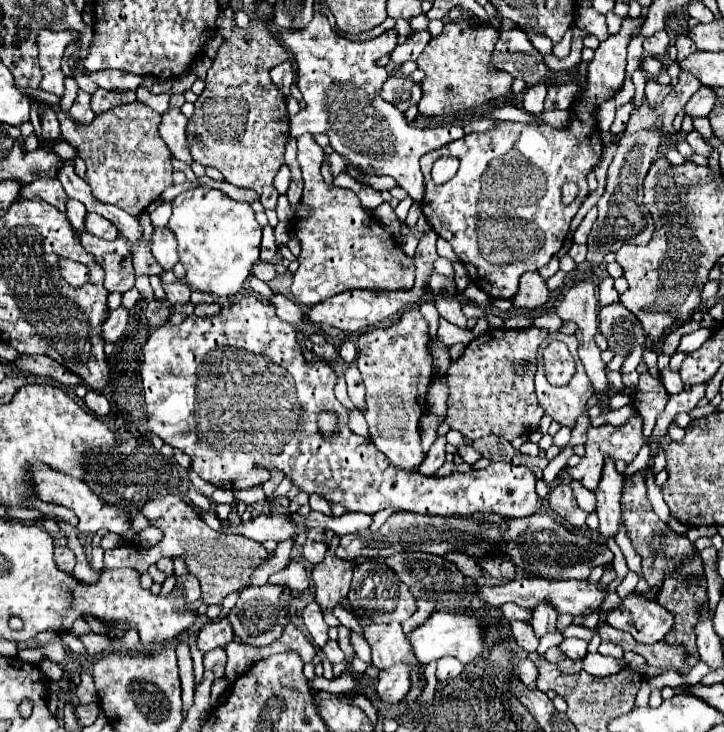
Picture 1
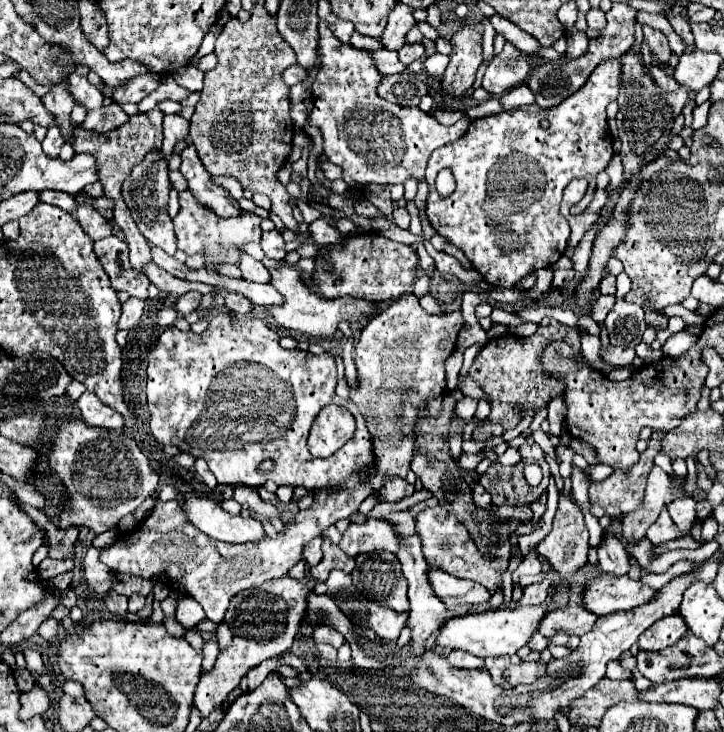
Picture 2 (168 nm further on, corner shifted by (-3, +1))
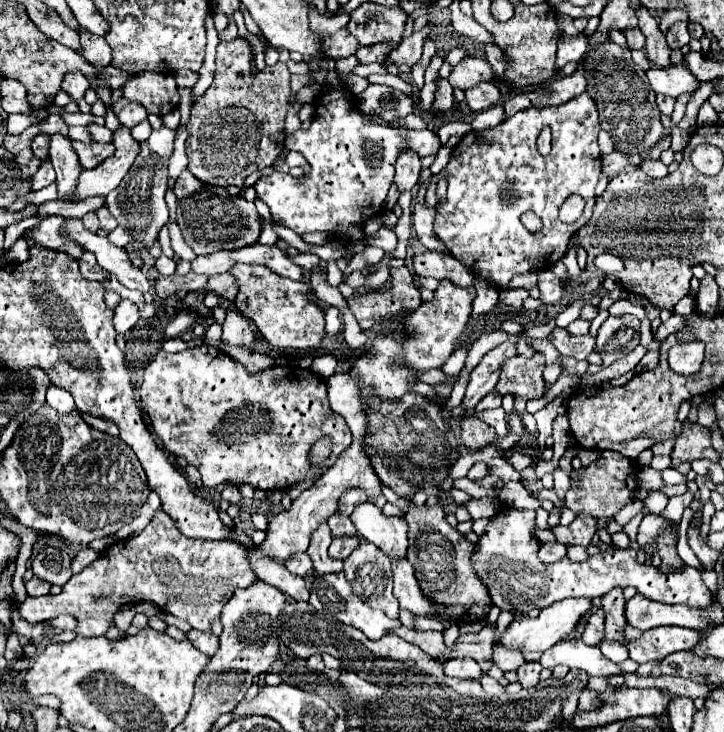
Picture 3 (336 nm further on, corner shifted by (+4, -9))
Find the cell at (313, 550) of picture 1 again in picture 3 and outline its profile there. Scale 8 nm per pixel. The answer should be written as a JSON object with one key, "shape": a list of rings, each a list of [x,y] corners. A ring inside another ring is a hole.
{"shape":[[[299,553],[299,555],[293,555],[293,557],[285,563],[285,567],[287,567],[291,573],[303,577],[303,575],[307,575],[307,573],[311,571],[311,559],[309,559],[307,553]]]}

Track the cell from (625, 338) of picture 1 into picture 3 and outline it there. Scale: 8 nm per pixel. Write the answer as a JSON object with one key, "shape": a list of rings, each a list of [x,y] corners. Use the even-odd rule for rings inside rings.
{"shape":[[[633,315],[609,317],[597,333],[597,351],[603,355],[603,365],[631,353],[641,341],[639,319]]]}

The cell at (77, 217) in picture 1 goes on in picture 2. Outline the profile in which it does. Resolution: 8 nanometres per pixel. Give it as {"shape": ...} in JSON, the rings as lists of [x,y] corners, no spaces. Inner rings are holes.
{"shape":[[[46,189],[46,193],[40,193],[40,201],[42,201],[42,203],[56,205],[56,207],[68,211],[68,213],[74,211],[74,209],[78,209],[78,201],[76,201],[76,197],[70,195],[70,193],[50,193],[50,189]]]}

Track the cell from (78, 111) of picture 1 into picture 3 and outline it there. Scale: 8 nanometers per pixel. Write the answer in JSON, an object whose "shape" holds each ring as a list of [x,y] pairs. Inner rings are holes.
{"shape":[[[67,71],[67,75],[63,77],[63,83],[61,83],[61,89],[67,91],[73,101],[79,101],[83,99],[83,93],[85,89],[89,89],[89,79],[83,75],[83,71]]]}

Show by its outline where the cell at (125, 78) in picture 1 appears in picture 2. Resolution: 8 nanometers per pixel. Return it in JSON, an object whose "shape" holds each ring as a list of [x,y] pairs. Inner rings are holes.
{"shape":[[[144,73],[142,77],[132,77],[126,81],[126,85],[120,85],[114,89],[114,101],[116,103],[140,103],[148,93],[152,93],[160,81],[154,73]]]}

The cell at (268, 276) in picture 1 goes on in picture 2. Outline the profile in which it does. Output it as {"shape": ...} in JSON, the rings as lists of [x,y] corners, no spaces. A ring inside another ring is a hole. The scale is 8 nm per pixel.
{"shape":[[[244,255],[240,259],[240,269],[242,269],[242,277],[248,281],[256,281],[256,283],[268,283],[270,281],[270,271],[256,259],[252,259],[250,255]]]}

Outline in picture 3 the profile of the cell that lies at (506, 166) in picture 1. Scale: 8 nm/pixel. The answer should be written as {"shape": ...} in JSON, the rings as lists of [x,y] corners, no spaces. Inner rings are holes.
{"shape":[[[583,93],[559,107],[541,107],[541,109],[531,107],[515,113],[513,117],[505,119],[493,129],[467,133],[461,139],[461,143],[453,149],[447,167],[439,175],[435,175],[427,187],[427,195],[425,195],[427,207],[439,205],[437,219],[435,219],[437,237],[447,245],[447,249],[453,253],[457,261],[473,269],[473,273],[487,277],[499,289],[505,289],[513,275],[535,271],[543,257],[545,257],[545,269],[547,269],[549,265],[559,261],[559,257],[565,255],[569,247],[569,239],[591,219],[591,211],[595,205],[595,185],[601,173],[601,153],[597,147],[599,131],[601,127],[599,127],[595,101],[589,97],[589,93]],[[543,127],[549,127],[553,135],[553,141],[551,141],[553,149],[545,157],[541,157],[537,151],[537,137]],[[439,179],[447,179],[445,203],[439,203],[439,197],[435,193]],[[573,193],[585,199],[585,211],[581,219],[577,219],[575,223],[563,223],[559,219],[559,209],[563,201]],[[525,211],[533,211],[541,217],[543,231],[529,233],[523,227],[519,217]]]}

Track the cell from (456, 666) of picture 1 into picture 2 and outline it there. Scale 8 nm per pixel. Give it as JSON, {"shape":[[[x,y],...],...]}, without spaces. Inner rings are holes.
{"shape":[[[450,651],[448,661],[450,661],[450,665],[454,665],[458,669],[482,669],[484,667],[484,659],[474,657],[466,651]]]}

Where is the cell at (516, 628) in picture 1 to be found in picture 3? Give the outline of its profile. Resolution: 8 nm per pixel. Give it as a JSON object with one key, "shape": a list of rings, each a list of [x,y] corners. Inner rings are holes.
{"shape":[[[535,661],[521,665],[521,669],[517,669],[517,677],[519,677],[521,687],[529,689],[529,687],[537,685],[539,683],[539,671],[541,671],[541,665],[537,665]]]}

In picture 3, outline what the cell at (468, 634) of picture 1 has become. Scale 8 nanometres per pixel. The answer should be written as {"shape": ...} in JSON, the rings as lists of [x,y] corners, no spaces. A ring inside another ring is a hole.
{"shape":[[[569,597],[569,599],[563,599],[563,601],[555,603],[553,607],[543,609],[541,615],[535,617],[535,619],[523,617],[523,615],[515,617],[513,623],[509,625],[509,629],[505,629],[505,633],[501,635],[501,643],[505,647],[513,647],[513,649],[527,649],[527,651],[543,653],[549,647],[553,647],[557,641],[567,639],[575,631],[575,627],[583,619],[583,615],[587,611],[591,611],[591,607],[593,607],[593,603],[591,603],[589,597]]]}

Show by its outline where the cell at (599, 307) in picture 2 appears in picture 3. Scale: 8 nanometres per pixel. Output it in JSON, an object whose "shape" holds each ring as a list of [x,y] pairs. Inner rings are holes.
{"shape":[[[577,319],[577,321],[573,321],[569,327],[567,327],[567,333],[569,335],[573,335],[573,337],[577,337],[577,335],[587,335],[589,333],[589,321],[583,321],[583,319]]]}

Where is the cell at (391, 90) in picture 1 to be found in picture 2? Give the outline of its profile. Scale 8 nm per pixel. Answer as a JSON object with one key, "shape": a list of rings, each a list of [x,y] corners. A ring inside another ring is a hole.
{"shape":[[[404,69],[398,75],[384,75],[378,85],[378,95],[402,107],[416,107],[428,93],[428,85],[422,75]]]}

